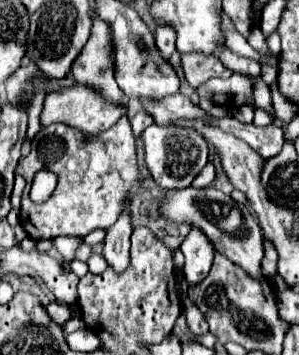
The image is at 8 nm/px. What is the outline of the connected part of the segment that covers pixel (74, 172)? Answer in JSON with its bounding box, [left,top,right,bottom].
[16,116,142,240]

